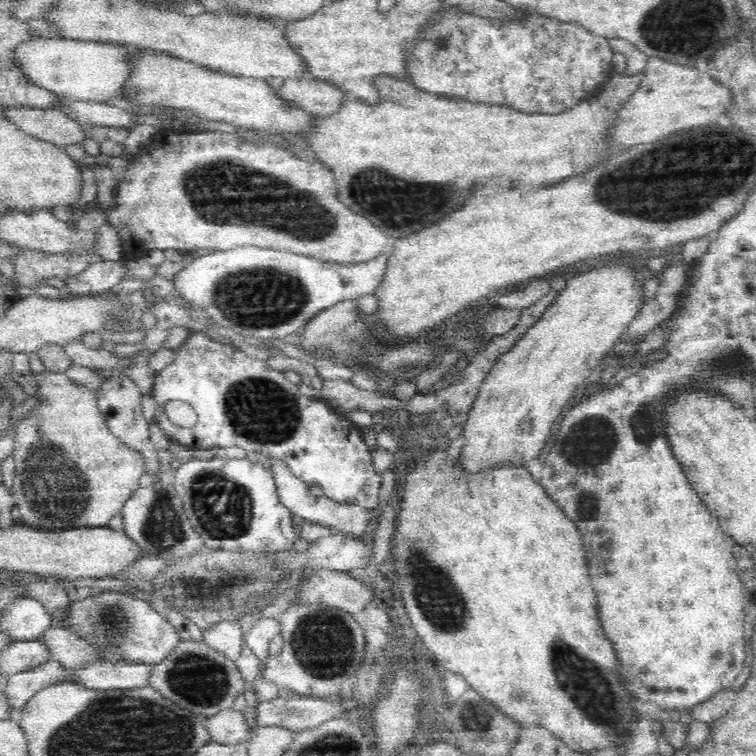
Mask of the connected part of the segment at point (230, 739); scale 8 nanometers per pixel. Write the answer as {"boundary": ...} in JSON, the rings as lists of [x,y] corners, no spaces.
{"boundary":[[[234,708],[207,717],[203,728],[209,736],[208,742],[225,746],[231,746],[238,741],[248,742],[252,734],[243,713]]]}

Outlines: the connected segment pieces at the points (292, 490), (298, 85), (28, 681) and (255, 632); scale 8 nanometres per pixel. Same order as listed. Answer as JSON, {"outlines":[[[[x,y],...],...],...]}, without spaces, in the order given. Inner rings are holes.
{"outlines":[[[[270,459],[270,461],[273,464],[272,473],[274,473],[274,480],[278,486],[280,502],[284,503],[292,513],[303,520],[336,529],[338,533],[356,537],[365,533],[372,526],[373,510],[368,511],[365,508],[360,508],[357,504],[339,503],[326,495],[314,497],[309,491],[310,486],[292,473],[292,469],[284,459]]],[[[307,76],[283,79],[277,95],[293,106],[314,117],[323,117],[339,108],[345,92],[330,83]]],[[[47,660],[28,672],[20,672],[7,677],[7,683],[3,693],[6,704],[18,715],[30,697],[45,686],[67,680],[68,668],[64,668],[58,662]]],[[[260,616],[245,634],[244,641],[248,648],[254,652],[255,657],[265,663],[270,657],[270,653],[268,652],[270,642],[280,632],[281,623],[275,616]]]]}

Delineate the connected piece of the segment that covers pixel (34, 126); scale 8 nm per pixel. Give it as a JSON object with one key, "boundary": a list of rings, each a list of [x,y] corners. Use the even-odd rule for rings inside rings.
{"boundary":[[[2,106],[2,114],[26,133],[62,148],[73,143],[81,144],[86,139],[86,132],[78,122],[54,109]]]}

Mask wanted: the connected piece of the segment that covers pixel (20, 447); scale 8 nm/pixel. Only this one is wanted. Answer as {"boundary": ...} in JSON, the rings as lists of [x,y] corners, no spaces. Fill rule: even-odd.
{"boundary":[[[48,370],[36,375],[36,394],[34,396],[26,395],[24,400],[40,400],[30,412],[24,413],[13,426],[13,443],[14,450],[11,453],[14,456],[14,480],[11,487],[11,492],[16,501],[16,516],[17,520],[26,525],[38,527],[40,529],[50,529],[53,531],[61,531],[62,529],[71,529],[76,527],[106,527],[110,519],[119,515],[125,502],[132,496],[132,493],[139,488],[139,478],[143,475],[144,463],[142,457],[134,451],[124,447],[122,443],[116,438],[116,435],[110,431],[110,427],[106,424],[106,419],[100,411],[98,405],[98,397],[94,389],[88,388],[76,380],[72,380],[68,374],[54,373]]]}

